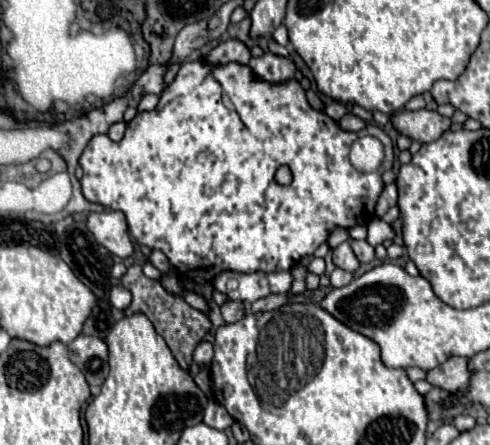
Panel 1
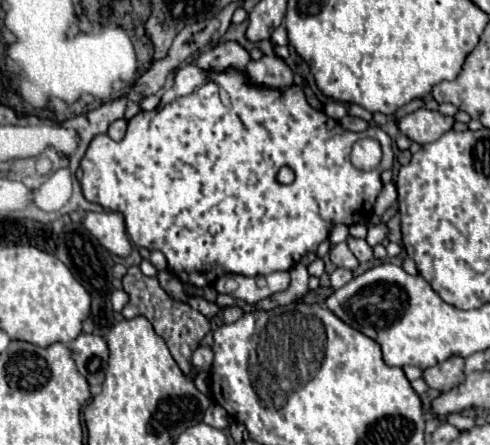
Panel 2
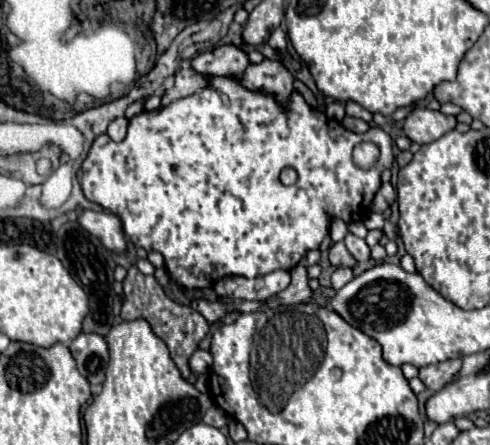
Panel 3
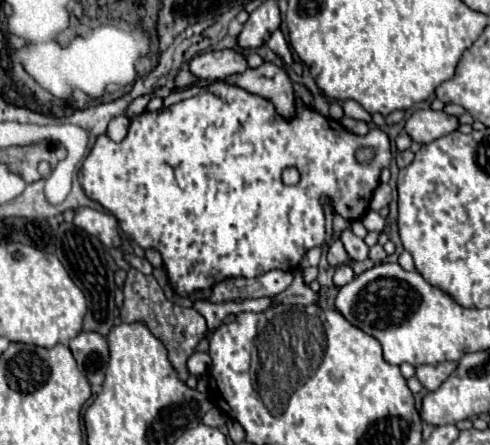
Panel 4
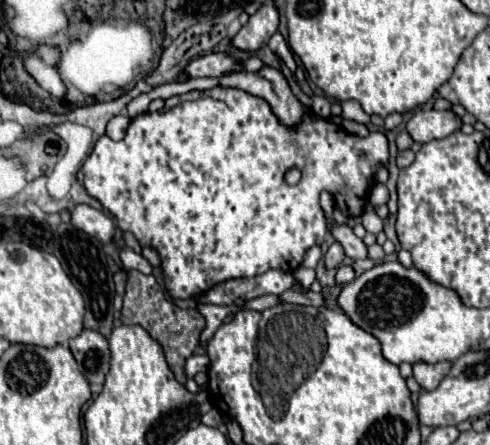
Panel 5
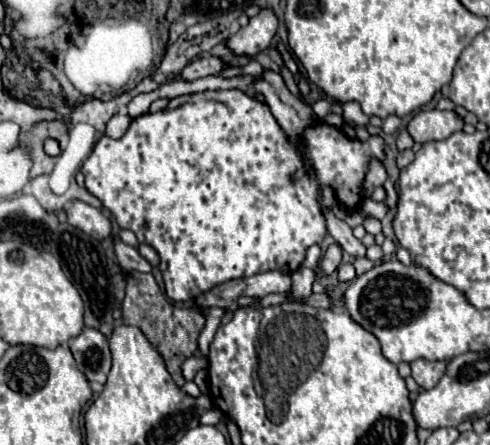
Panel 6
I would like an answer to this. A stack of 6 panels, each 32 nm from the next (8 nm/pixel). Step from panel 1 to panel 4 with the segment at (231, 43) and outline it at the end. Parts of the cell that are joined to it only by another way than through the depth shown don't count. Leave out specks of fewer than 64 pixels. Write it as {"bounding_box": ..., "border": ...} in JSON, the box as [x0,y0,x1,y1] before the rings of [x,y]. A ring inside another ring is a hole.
{"bounding_box":[190,48,248,80],"border":[[[224,48],[224,50],[210,50],[190,60],[190,70],[198,78],[206,80],[218,80],[224,76],[240,74],[248,68],[248,62],[242,54]]]}

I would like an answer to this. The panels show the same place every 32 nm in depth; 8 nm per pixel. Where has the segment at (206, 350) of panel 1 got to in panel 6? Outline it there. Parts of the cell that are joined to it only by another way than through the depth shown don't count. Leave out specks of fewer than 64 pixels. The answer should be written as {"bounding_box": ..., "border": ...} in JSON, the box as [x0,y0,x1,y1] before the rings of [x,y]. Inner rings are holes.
{"bounding_box":[182,356,208,380],"border":[[[192,356],[192,358],[188,358],[186,362],[184,362],[184,366],[182,366],[182,372],[184,372],[184,378],[186,380],[194,380],[194,374],[202,368],[202,366],[208,366],[208,360],[204,358],[204,356]]]}

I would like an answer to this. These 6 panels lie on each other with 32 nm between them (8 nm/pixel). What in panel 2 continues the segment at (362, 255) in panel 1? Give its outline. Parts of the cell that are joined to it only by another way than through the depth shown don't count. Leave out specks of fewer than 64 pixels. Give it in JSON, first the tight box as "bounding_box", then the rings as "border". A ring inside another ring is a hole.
{"bounding_box":[346,236,374,262],"border":[[[350,236],[346,242],[348,242],[350,250],[354,252],[354,256],[358,258],[358,262],[368,262],[368,260],[374,258],[374,256],[372,256],[372,248],[368,246],[366,240],[356,240],[356,238]]]}

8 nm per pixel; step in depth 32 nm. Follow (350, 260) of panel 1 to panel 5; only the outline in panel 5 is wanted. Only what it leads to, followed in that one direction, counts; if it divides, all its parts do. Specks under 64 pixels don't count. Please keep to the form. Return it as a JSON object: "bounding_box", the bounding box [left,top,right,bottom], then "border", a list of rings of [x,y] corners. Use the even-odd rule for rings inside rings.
{"bounding_box":[326,242,346,268],"border":[[[334,242],[334,244],[328,248],[328,252],[326,252],[326,266],[328,266],[328,268],[336,268],[336,266],[342,264],[344,258],[346,258],[346,254],[344,254],[342,244],[340,244],[340,242]]]}

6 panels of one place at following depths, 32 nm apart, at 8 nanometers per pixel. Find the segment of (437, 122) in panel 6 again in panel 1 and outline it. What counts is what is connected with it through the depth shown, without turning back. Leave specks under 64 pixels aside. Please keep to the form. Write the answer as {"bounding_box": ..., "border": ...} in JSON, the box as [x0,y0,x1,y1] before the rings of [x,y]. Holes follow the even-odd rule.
{"bounding_box":[390,110,450,142],"border":[[[398,110],[396,114],[390,116],[392,126],[408,136],[410,140],[418,140],[418,142],[432,142],[436,138],[440,138],[448,128],[450,128],[450,118],[440,116],[438,112],[432,110]]]}

